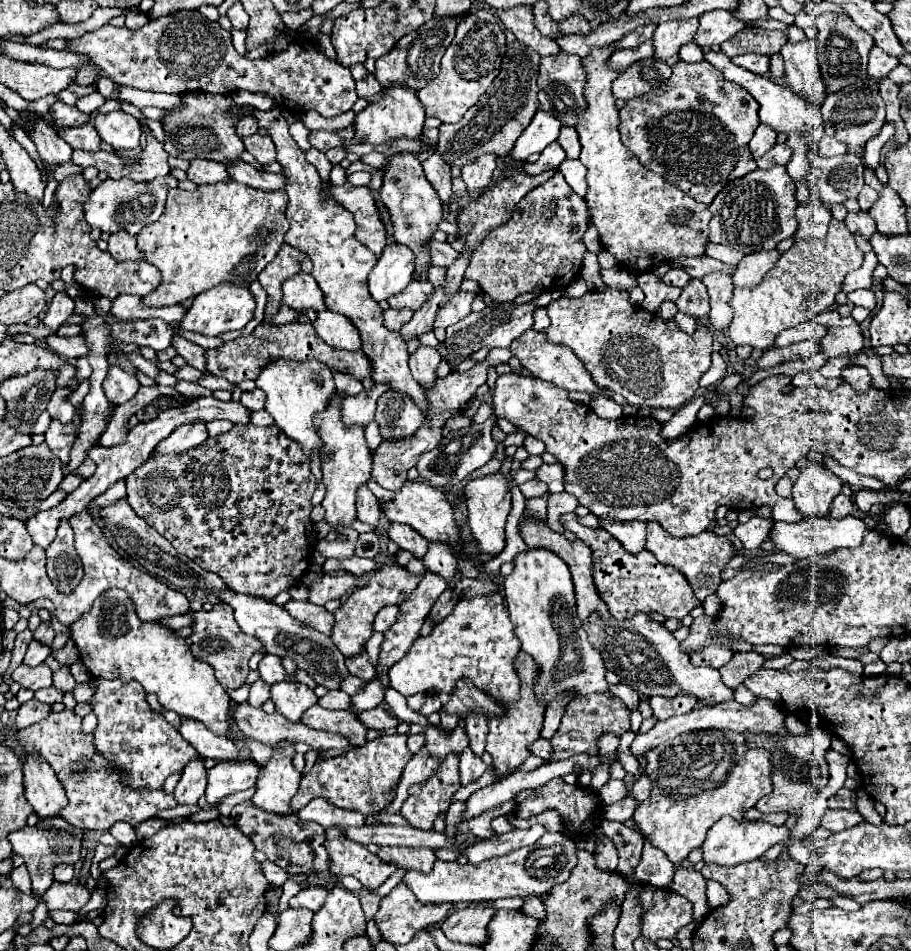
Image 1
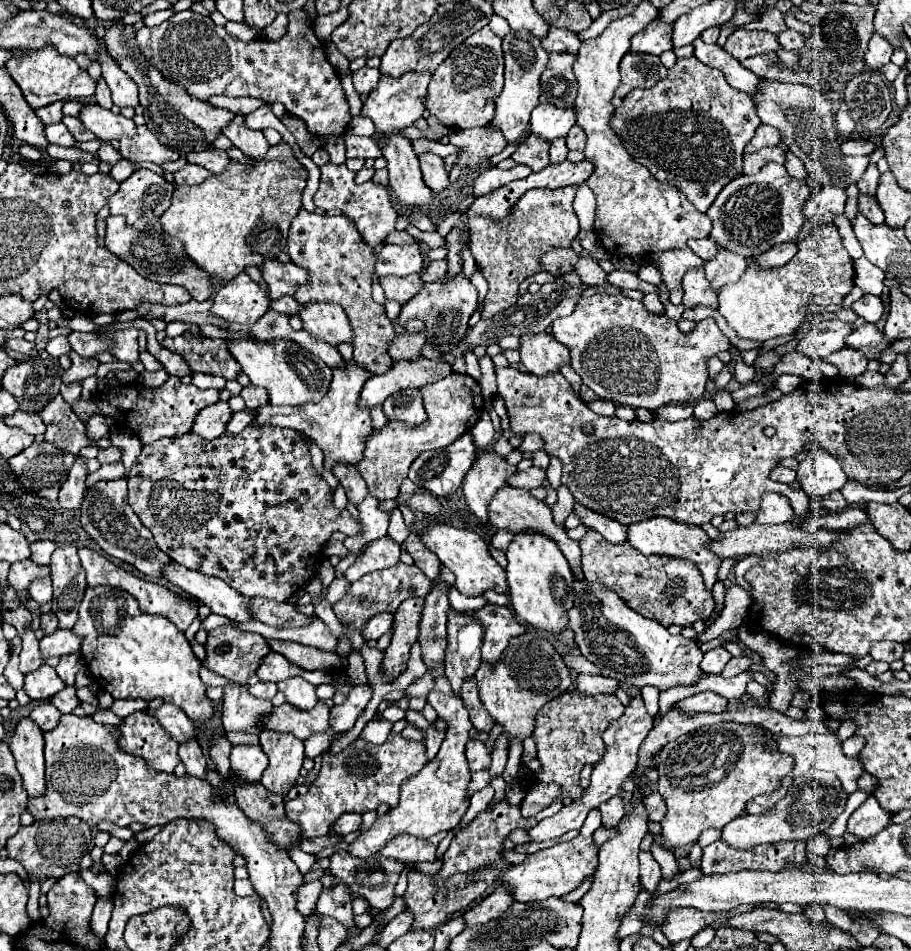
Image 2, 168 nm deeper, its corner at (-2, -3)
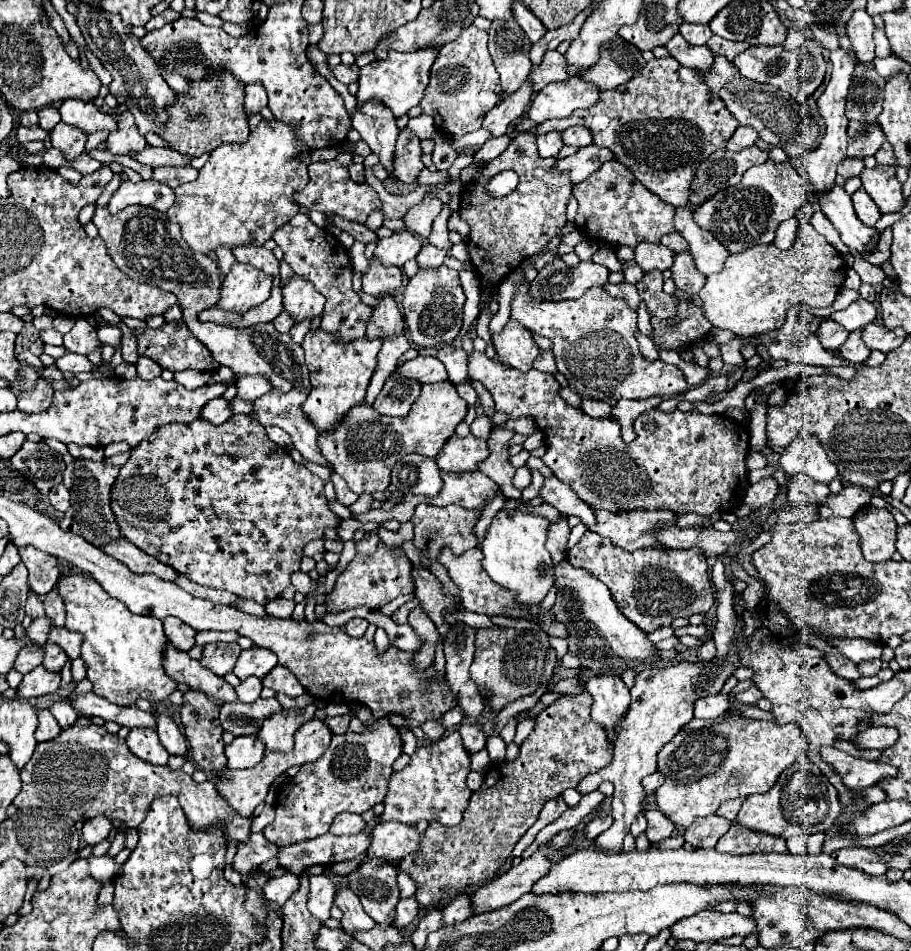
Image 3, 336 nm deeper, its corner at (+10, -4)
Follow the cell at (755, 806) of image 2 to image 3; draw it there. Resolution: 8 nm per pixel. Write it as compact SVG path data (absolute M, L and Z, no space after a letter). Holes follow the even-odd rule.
M734 798L734 800L726 800L718 810L716 810L716 814L718 816L724 816L724 818L728 818L728 820L736 820L736 814L738 814L738 810L740 810L740 806L742 806L742 802L744 802L744 798Z

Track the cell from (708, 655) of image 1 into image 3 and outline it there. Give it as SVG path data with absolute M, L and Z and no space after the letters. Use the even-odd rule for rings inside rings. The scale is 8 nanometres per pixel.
M706 640L700 648L698 648L698 660L708 662L716 656L716 648L714 648L714 640Z

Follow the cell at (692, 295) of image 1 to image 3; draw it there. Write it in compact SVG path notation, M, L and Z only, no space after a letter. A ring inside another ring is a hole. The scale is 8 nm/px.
M676 254L672 270L672 280L676 282L676 288L688 296L694 296L702 290L706 278L696 270L694 260L690 254Z

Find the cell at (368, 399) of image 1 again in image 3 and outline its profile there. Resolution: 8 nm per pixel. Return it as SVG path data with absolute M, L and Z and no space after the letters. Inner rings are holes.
M418 356L414 360L406 360L404 364L394 368L392 376L404 376L404 378L416 380L420 384L448 380L444 364L438 358L432 358L432 356Z

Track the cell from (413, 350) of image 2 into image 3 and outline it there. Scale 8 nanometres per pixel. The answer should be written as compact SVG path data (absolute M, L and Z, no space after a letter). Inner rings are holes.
M384 296L380 306L374 308L374 314L370 318L366 338L376 340L376 338L390 338L390 336L400 336L406 330L404 316L392 296Z

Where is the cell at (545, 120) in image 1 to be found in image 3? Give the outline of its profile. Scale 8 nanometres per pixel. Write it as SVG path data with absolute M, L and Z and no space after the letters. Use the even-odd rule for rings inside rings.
M566 80L560 84L548 84L530 102L526 116L540 124L550 118L566 118L574 110L592 108L600 102L600 90L594 84L580 80Z

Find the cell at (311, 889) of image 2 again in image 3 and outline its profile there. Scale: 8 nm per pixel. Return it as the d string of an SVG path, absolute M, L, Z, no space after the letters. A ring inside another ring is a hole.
M284 874L280 878L272 878L264 886L264 896L266 900L282 906L292 896L292 892L296 892L296 888L300 888L300 878L292 874Z

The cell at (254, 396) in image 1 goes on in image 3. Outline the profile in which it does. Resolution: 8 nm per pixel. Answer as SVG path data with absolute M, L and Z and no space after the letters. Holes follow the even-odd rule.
M246 376L246 378L238 378L236 380L236 390L238 390L238 398L254 402L256 398L260 398L262 394L270 392L270 382L264 376Z

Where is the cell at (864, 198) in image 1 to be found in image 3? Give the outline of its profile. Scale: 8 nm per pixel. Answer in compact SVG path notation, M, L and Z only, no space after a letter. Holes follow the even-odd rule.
M844 158L838 164L838 174L848 180L848 178L854 178L854 176L862 176L864 168L866 166L864 166L864 162L860 158Z

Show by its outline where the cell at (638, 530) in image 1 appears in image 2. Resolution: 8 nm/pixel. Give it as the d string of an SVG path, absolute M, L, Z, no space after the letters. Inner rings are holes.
M576 503L574 505L574 513L582 519L582 523L590 529L596 529L600 535L604 535L604 539L612 541L612 543L624 543L626 541L626 527L620 525L618 521L606 517L606 515L600 515L600 513L594 513L590 509L586 509L584 505Z

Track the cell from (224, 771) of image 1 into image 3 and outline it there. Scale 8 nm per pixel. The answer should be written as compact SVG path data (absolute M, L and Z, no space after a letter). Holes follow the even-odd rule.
M240 736L226 746L228 768L254 768L264 756L264 744L256 736Z

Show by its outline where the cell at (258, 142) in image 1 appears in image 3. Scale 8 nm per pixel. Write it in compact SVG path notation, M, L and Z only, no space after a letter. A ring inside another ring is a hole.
M214 72L206 80L192 82L186 96L178 94L178 102L168 108L170 120L166 130L160 134L170 148L188 156L200 156L216 150L220 144L242 144L250 136L248 120L244 114L244 86L230 76L230 72ZM200 114L200 118L192 118Z

